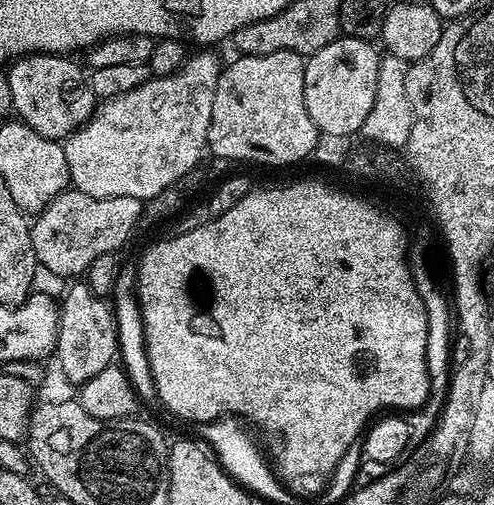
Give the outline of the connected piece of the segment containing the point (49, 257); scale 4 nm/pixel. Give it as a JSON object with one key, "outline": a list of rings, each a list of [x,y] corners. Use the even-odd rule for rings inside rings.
{"outline":[[[72,187],[60,193],[59,196],[47,206],[42,213],[36,214],[31,221],[33,246],[37,256],[37,264],[47,267],[47,271],[55,271],[55,275],[66,279],[73,279],[76,273],[84,274],[99,255],[117,253],[129,241],[137,221],[143,217],[143,202],[130,197],[92,197],[80,193]]]}

